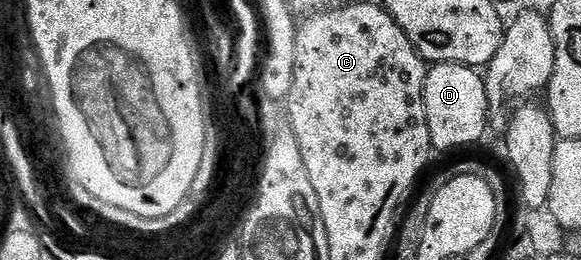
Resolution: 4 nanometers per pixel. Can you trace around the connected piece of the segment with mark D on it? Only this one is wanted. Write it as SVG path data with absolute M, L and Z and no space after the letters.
M437 63L425 75L425 110L434 150L465 149L489 129L485 78L472 65Z

